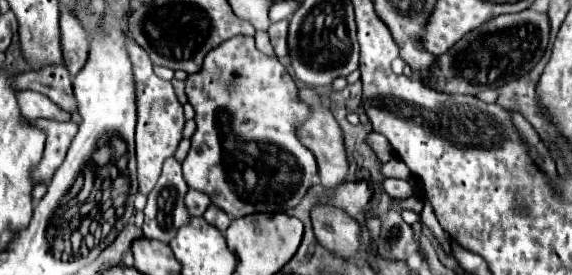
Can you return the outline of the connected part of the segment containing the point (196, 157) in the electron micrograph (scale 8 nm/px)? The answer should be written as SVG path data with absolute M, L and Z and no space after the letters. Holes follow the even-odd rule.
M237 35L207 53L201 73L187 77L185 93L195 107L197 121L197 131L191 137L191 151L183 161L183 177L189 187L207 193L211 201L231 217L289 211L299 205L311 179L317 175L313 153L295 135L295 129L309 115L309 107L297 99L297 85L277 57L261 53L253 37ZM267 149L275 149L275 169Z

